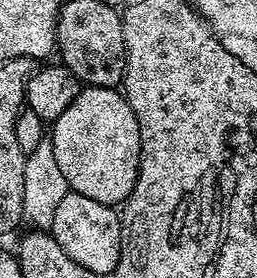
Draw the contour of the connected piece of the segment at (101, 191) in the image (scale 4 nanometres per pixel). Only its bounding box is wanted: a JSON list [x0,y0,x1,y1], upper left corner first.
[51,86,141,205]

